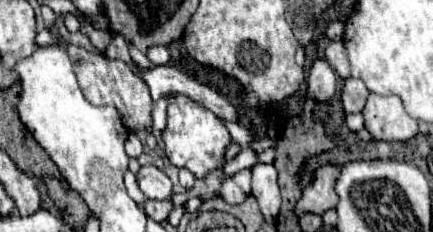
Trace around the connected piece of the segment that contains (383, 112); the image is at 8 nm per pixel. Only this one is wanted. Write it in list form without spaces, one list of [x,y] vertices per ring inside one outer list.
[[[369,94],[361,114],[373,140],[405,142],[417,136],[417,120],[405,112],[397,96]]]

